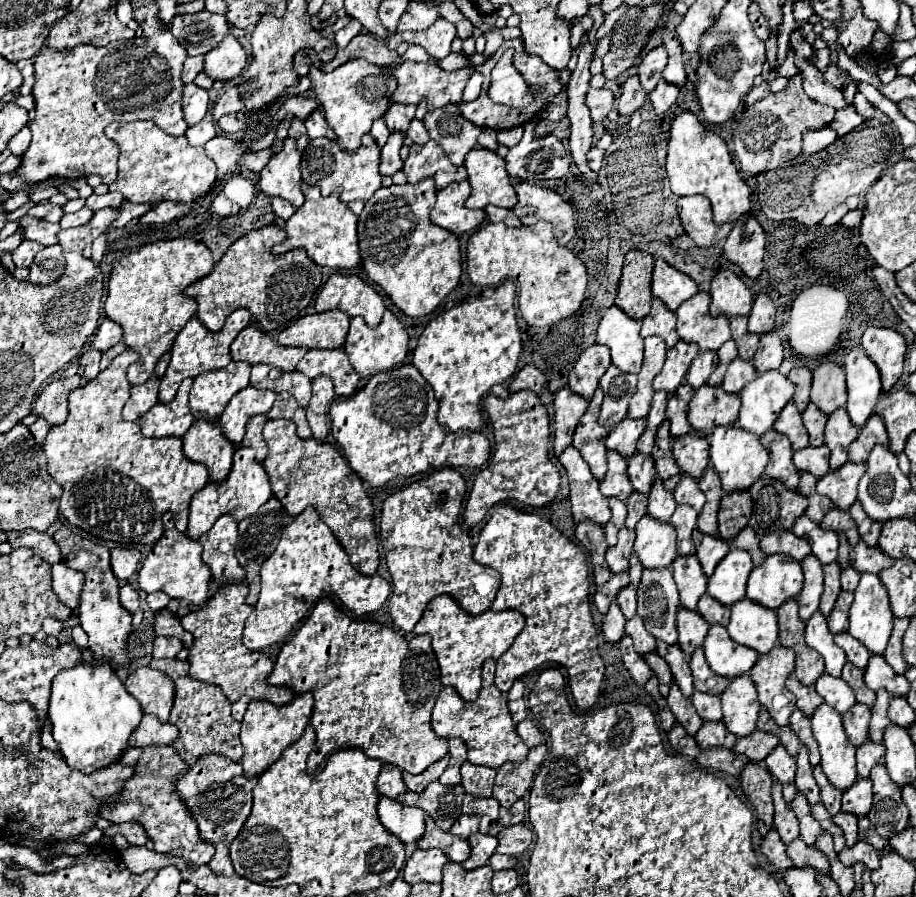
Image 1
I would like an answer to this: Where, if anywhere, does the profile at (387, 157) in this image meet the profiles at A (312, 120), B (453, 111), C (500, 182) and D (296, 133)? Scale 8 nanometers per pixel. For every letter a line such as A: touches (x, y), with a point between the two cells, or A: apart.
A: apart
B: apart
C: apart
D: apart

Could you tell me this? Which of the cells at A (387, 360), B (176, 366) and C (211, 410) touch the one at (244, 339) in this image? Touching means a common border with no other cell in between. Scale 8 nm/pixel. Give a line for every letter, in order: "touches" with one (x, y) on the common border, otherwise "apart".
A: apart
B: touches (235, 337)
C: touches (242, 360)

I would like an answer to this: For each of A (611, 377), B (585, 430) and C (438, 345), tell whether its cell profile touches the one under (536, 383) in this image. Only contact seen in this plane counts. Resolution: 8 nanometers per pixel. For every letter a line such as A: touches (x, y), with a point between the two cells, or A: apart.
A: apart
B: apart
C: touches (513, 374)

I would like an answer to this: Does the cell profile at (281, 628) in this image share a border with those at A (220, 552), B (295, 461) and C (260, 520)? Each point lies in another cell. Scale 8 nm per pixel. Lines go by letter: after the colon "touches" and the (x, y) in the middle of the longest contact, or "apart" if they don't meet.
A: apart
B: touches (336, 539)
C: touches (266, 558)

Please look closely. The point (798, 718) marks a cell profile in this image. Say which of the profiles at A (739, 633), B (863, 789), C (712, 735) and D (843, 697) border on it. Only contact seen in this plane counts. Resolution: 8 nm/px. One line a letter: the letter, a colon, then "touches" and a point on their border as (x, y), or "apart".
A: apart
B: apart
C: apart
D: apart

